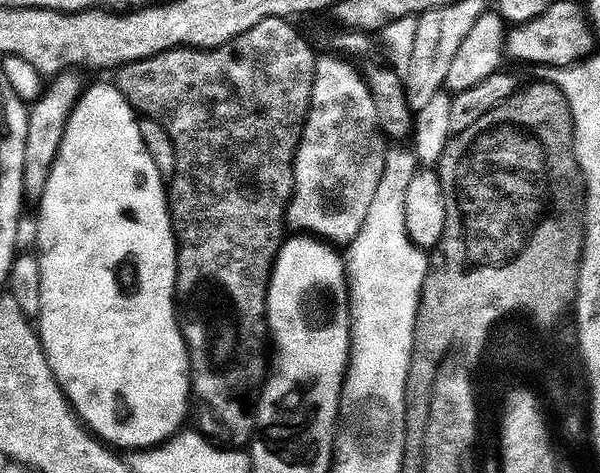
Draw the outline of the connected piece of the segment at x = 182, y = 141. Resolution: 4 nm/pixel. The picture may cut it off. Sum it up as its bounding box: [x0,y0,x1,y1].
[120,19,320,442]

